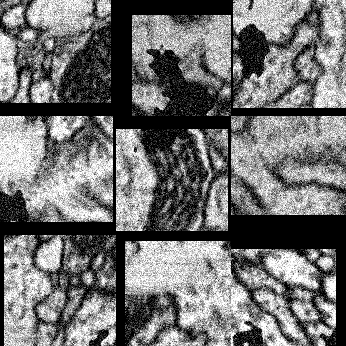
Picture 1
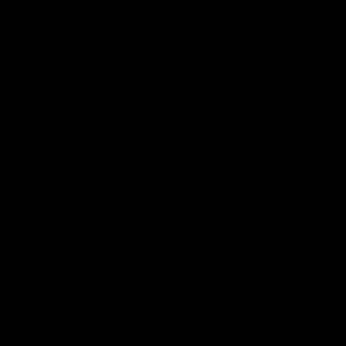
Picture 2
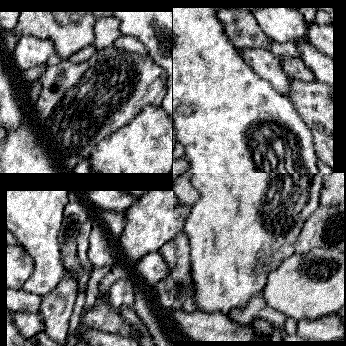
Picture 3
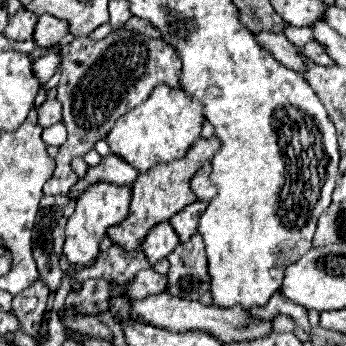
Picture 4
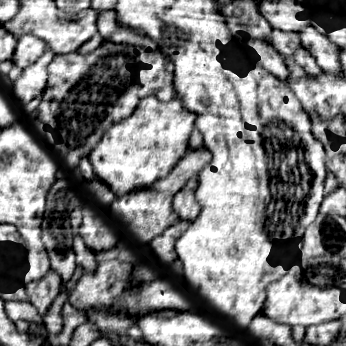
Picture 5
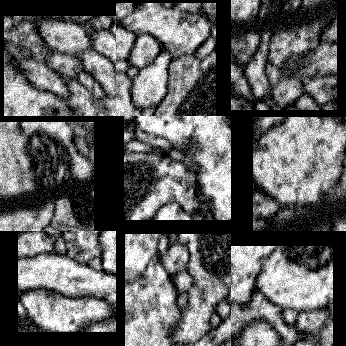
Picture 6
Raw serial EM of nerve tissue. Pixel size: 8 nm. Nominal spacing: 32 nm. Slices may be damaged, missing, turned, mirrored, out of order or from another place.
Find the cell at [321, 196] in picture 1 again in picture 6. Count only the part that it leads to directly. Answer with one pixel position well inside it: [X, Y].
[49, 311]

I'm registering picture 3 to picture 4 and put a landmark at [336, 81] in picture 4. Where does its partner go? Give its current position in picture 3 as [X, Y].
[315, 95]

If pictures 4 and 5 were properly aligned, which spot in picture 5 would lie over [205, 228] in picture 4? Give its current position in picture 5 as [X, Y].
[185, 250]

